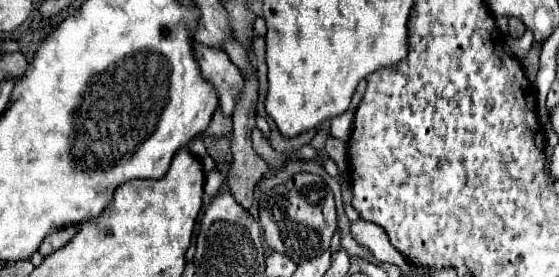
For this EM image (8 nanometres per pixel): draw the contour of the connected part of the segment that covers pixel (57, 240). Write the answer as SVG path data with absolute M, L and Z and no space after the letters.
M63 227L63 229L57 229L55 233L51 233L51 235L47 235L47 237L43 239L39 251L41 251L43 255L49 255L49 253L57 251L59 247L67 245L67 243L75 237L75 233L77 233L75 227Z

